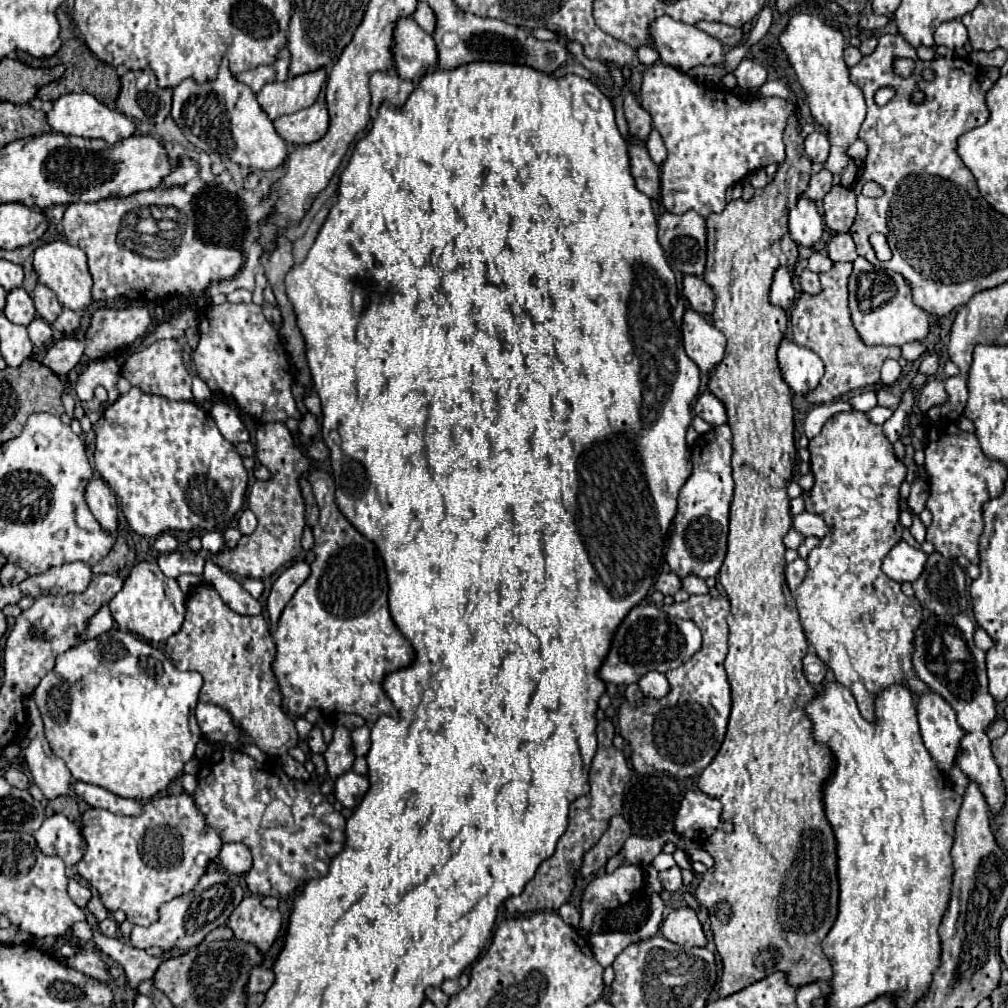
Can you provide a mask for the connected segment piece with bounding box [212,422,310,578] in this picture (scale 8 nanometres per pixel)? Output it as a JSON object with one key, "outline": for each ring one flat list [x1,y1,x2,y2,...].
{"outline":[[266,422,256,430,256,458,270,470,268,480,256,480,250,488,250,508,258,518,258,526,252,534,242,536,232,550,222,550,212,556,224,572,250,578,265,578,294,560,300,552,300,540,304,530,304,500,298,488,298,478,306,472,308,458,294,446,290,430,284,422]]}

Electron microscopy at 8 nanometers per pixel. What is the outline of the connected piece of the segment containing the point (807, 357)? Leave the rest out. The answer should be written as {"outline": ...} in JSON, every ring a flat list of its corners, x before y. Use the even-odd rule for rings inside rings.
{"outline":[[784,338,778,350,778,364,784,382,794,394,806,396,814,390,824,374,824,364,820,356,808,348,798,346,794,340]]}

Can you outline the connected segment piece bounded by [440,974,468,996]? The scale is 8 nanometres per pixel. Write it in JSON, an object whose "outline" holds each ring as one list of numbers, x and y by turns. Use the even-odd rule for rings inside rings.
{"outline":[[462,974,462,976,454,978,454,980,446,980,446,982,444,982,440,988,442,988,442,992,444,992,444,994,452,996,452,994,460,992,460,990,462,990,466,984,468,984,468,974]]}

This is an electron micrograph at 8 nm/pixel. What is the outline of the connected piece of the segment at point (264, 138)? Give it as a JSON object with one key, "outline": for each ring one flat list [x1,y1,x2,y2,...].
{"outline":[[226,58,222,60,214,82,196,84,194,80,184,80,180,86,176,86,170,114,188,142,206,154,218,154,222,160,232,160,240,166,258,170,274,170,288,156,286,142,278,136,272,120,258,106,254,92,246,84,236,82,228,70]]}

